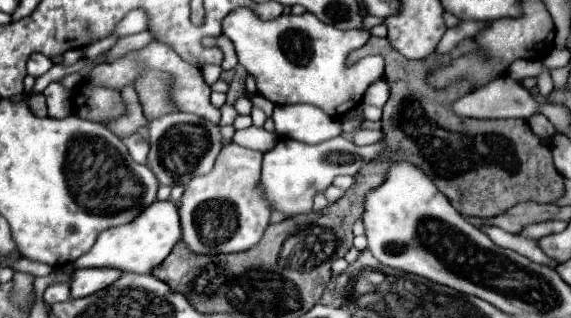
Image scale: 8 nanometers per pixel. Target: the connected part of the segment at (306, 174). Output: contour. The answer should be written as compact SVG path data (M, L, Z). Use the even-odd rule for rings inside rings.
M282 137L274 149L264 153L262 159L262 175L260 189L264 199L270 203L274 211L284 213L286 217L296 217L300 213L312 211L312 199L316 193L328 189L338 175L354 175L366 161L374 159L382 151L382 143L374 143L368 147L356 147L352 141L344 137L334 137L316 145L306 145L294 139Z

